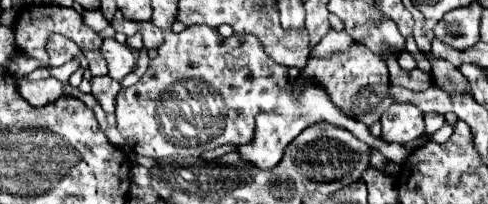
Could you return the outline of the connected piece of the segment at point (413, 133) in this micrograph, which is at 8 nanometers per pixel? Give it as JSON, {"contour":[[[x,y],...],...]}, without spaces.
{"contour":[[[393,104],[381,116],[381,140],[409,144],[417,140],[423,132],[423,112],[413,104]]]}

